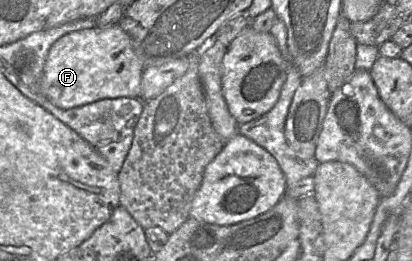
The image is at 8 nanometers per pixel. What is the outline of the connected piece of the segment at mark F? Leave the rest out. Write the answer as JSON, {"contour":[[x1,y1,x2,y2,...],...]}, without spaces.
{"contour":[[118,25,70,32,50,48,40,91,62,109,80,107,105,98,140,97,144,67,130,36]]}

